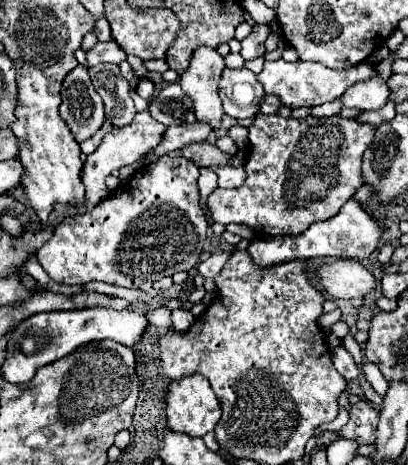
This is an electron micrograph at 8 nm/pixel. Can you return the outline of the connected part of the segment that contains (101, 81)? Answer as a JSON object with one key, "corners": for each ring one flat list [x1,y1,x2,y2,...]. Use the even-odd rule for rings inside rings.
{"corners":[[99,63,95,67,89,67,89,75,95,85,95,91,103,97,105,117,115,127,129,125,133,121,137,109,129,95,129,83,121,77,119,67]]}

